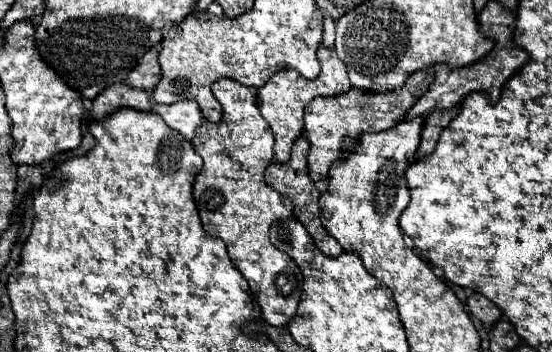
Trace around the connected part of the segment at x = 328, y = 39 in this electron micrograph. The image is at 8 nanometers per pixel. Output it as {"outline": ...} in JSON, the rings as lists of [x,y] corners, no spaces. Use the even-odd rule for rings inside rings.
{"outline":[[[325,17],[325,29],[323,29],[322,45],[334,47],[335,42],[335,21],[331,17]]]}

